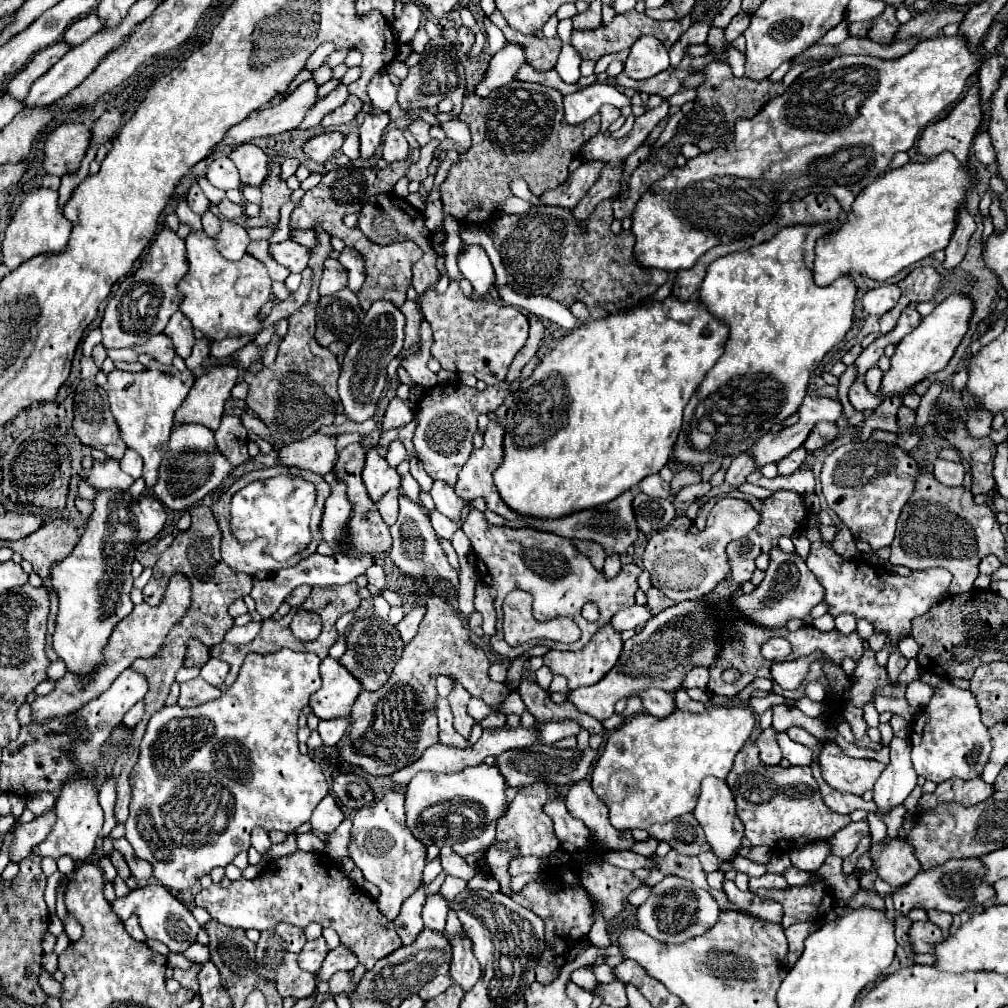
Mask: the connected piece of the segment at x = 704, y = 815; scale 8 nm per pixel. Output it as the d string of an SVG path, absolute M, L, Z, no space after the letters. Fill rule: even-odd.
M707 777L701 783L701 793L697 799L697 807L693 811L695 819L701 823L707 843L711 845L711 851L717 855L721 863L729 863L735 859L737 851L741 849L741 839L743 839L743 823L739 823L737 813L735 813L735 799L731 791L727 789L727 783L715 777Z

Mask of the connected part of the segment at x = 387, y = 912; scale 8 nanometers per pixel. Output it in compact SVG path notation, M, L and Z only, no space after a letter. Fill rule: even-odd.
M393 789L385 791L383 799L373 807L369 805L359 809L353 819L353 841L349 845L351 859L363 871L363 877L379 887L381 893L377 897L377 905L381 915L385 915L389 921L399 915L403 901L423 885L423 867L427 863L425 845L405 827L403 799L403 791Z

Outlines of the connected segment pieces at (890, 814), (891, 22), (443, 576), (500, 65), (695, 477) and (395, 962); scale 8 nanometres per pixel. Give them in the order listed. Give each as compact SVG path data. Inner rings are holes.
M893 807L891 811L887 811L887 815L883 815L883 823L887 825L887 831L889 833L895 833L897 827L903 823L903 815L905 815L905 807Z
M887 5L887 9L879 17L875 17L871 21L871 25L873 27L869 31L869 39L875 43L881 43L881 45L891 45L901 27L901 23L895 17L895 9L891 5Z
M401 495L399 499L399 519L391 527L391 535L393 535L393 545L391 545L393 563L405 575L411 575L413 579L427 583L427 587L431 587L431 593L441 595L447 601L453 601L457 597L457 587L459 587L457 571L447 563L447 557L435 537L435 529L431 527L429 517L407 495Z
M507 43L507 47L501 49L491 59L487 73L483 75L483 79L475 87L475 93L481 97L487 97L493 89L515 81L513 77L523 63L525 63L525 51L517 43Z
M681 469L679 473L673 475L673 481L669 483L669 489L671 489L671 497L675 497L683 487L687 485L693 485L693 483L699 483L701 481L701 473L697 469Z
M423 929L419 937L407 945L399 947L395 953L387 955L387 959L379 959L377 965L365 973L357 987L359 999L379 999L383 1003L391 1003L393 1007L399 1007L399 1003L411 995L415 995L427 981L431 981L437 975L447 975L451 963L451 943L445 935L439 935L437 931Z

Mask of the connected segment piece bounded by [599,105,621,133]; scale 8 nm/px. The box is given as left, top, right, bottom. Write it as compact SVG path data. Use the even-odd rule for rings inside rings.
M607 105L607 107L601 107L601 109L599 109L599 115L601 115L601 131L605 133L605 131L609 129L609 125L621 115L621 111L619 111L617 107Z

